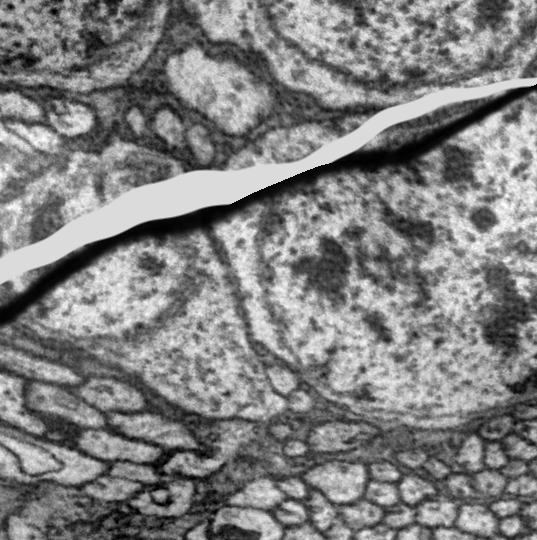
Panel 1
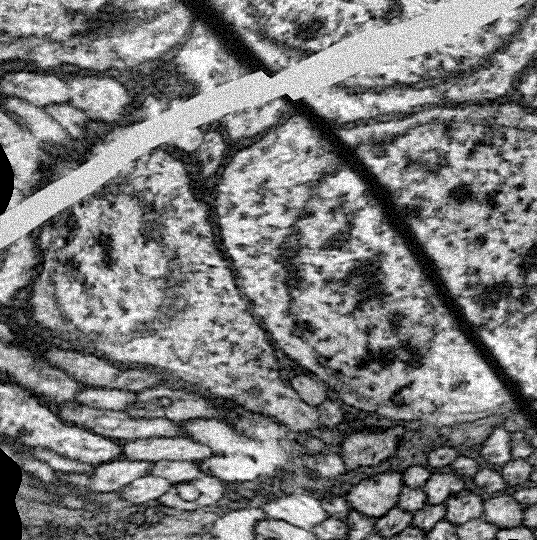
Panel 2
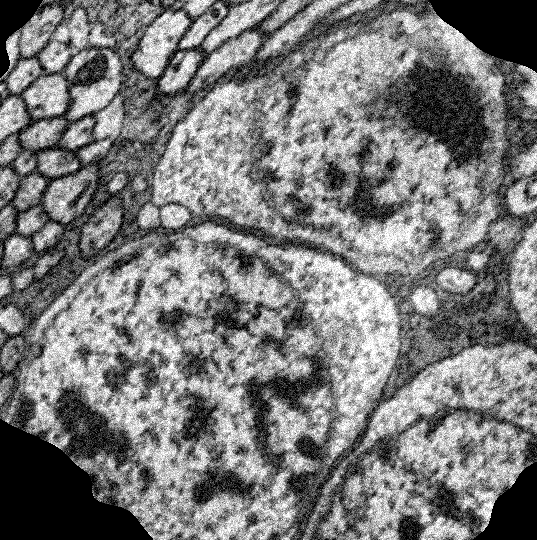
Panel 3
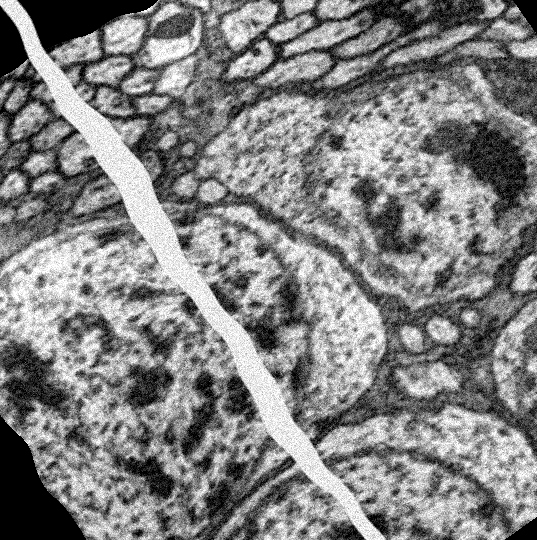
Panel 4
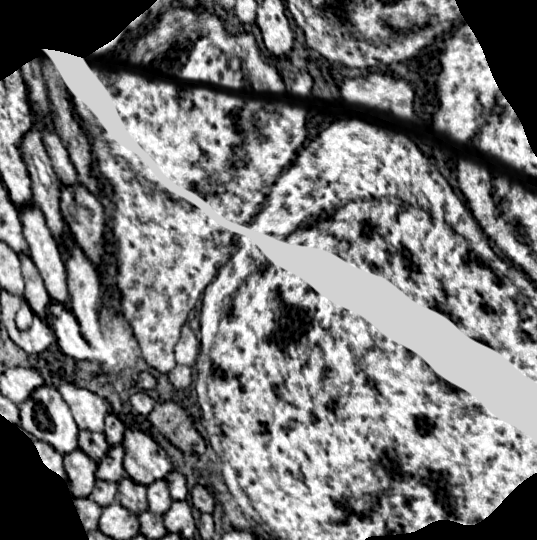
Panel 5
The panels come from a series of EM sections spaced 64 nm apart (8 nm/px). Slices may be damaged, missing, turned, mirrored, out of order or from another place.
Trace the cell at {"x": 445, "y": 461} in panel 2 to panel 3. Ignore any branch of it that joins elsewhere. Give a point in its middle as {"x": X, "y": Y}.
{"x": 42, "y": 264}

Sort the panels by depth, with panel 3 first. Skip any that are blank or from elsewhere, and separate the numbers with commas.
3, 4, 1, 5, 2

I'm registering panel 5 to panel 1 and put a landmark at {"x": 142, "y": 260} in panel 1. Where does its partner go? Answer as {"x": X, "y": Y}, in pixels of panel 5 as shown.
{"x": 205, "y": 148}

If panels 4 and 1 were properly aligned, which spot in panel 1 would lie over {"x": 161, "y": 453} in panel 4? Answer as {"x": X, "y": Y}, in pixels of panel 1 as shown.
{"x": 439, "y": 175}

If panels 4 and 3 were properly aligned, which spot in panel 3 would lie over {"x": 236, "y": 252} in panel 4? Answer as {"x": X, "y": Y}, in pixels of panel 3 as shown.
{"x": 222, "y": 270}

